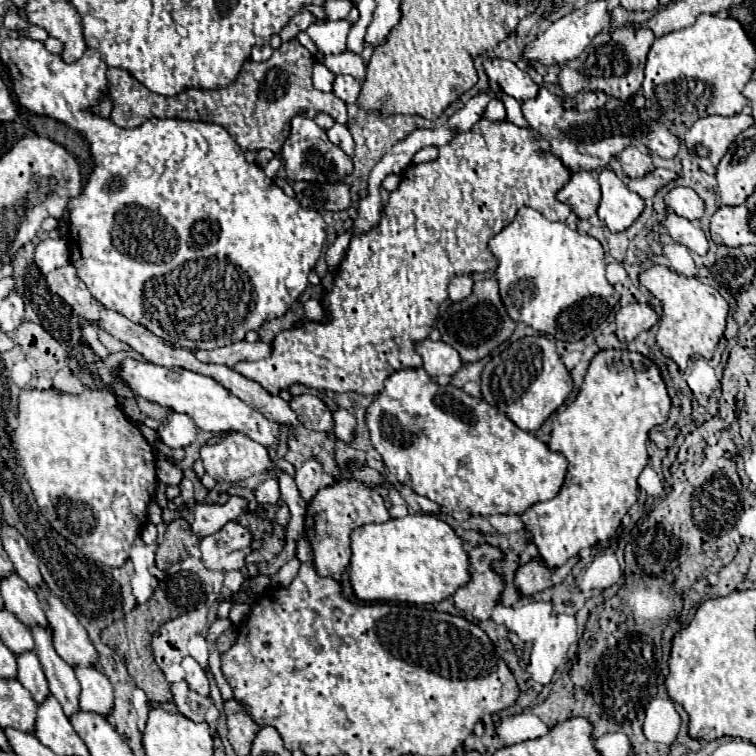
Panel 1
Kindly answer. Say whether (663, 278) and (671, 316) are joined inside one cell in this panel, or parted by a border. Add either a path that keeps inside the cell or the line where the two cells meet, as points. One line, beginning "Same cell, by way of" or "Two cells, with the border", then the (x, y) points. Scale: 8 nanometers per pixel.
Same cell, by way of (675, 296)

